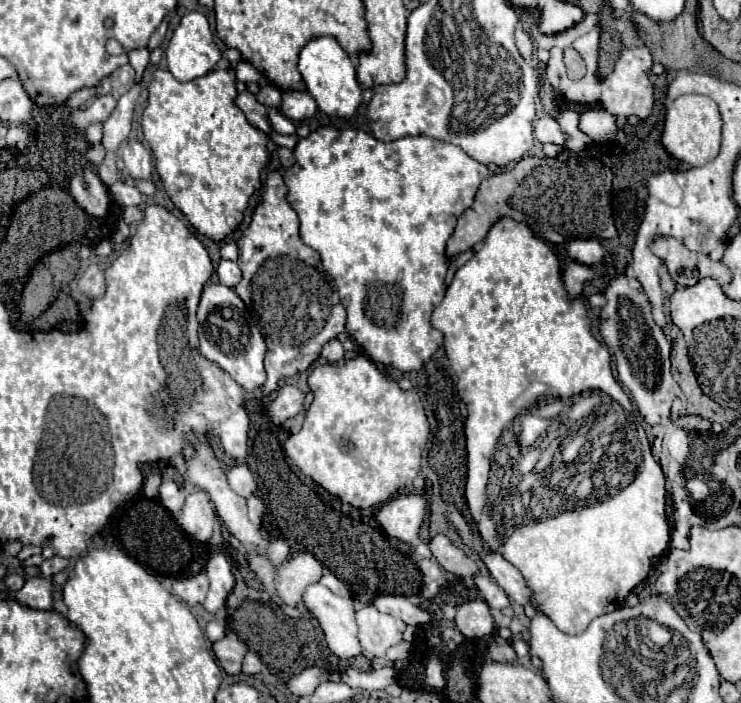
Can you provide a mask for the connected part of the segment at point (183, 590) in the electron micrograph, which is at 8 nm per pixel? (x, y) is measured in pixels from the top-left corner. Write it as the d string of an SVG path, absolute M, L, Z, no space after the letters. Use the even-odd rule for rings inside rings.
M198 573L196 577L174 581L172 591L174 591L176 597L186 601L188 605L198 605L198 603L202 603L206 599L208 577L206 577L206 573Z

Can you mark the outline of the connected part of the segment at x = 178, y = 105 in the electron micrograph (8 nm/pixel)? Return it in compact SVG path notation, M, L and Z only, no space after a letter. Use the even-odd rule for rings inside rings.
M156 69L148 93L148 105L142 115L142 133L152 149L164 189L200 235L222 241L240 225L250 195L260 187L260 171L270 159L266 151L268 135L252 127L236 107L234 101L238 91L234 69L216 69L186 83L178 81L168 69Z

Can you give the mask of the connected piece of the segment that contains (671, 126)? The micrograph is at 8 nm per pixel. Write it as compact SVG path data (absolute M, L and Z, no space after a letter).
M682 95L666 113L666 125L662 133L662 145L670 155L688 163L690 167L700 167L712 161L720 151L720 129L722 119L718 105L706 95Z

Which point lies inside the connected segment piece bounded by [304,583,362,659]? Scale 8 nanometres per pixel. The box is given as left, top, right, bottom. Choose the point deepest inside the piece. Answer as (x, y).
(336, 615)

